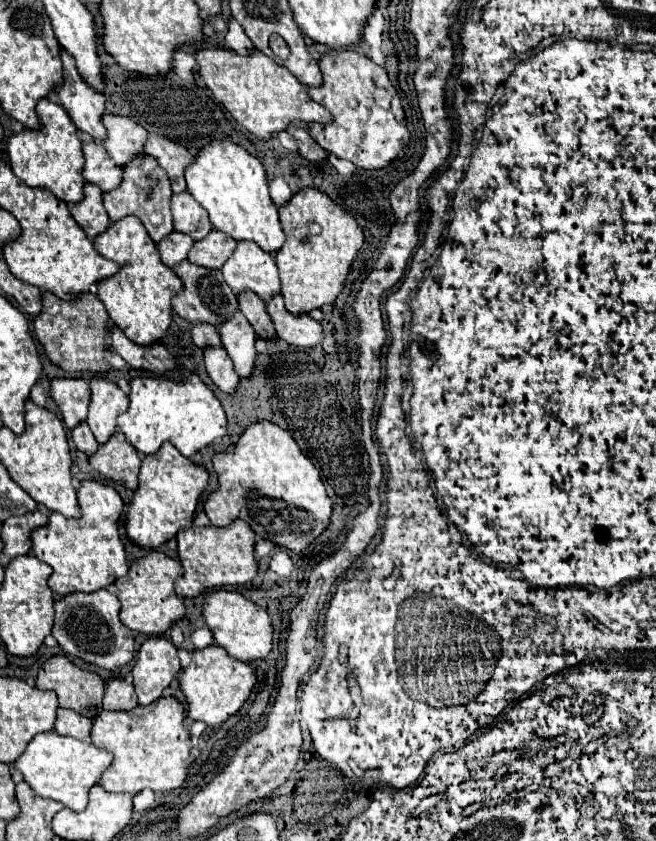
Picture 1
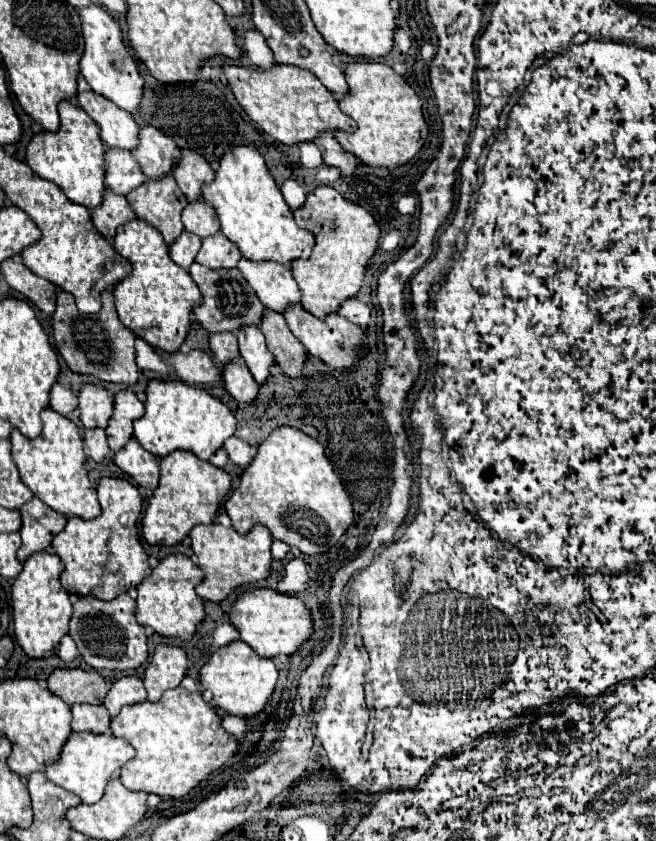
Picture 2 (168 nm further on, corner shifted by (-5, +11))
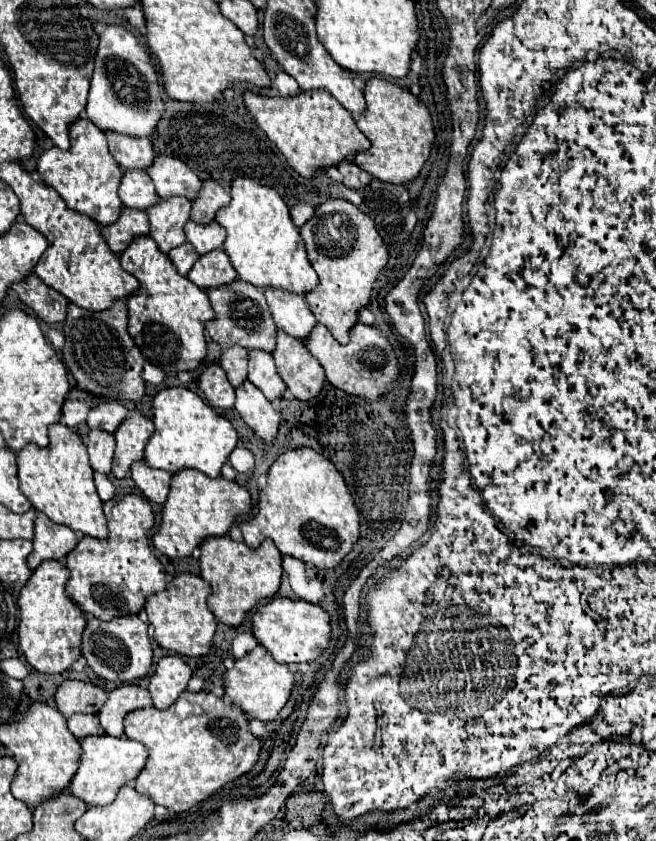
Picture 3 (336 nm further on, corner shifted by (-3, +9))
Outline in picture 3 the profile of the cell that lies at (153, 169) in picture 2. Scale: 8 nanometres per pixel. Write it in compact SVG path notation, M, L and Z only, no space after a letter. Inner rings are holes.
M156 153L152 165L146 169L146 173L154 181L156 193L160 197L182 195L182 197L194 199L194 195L200 187L198 175L178 157Z

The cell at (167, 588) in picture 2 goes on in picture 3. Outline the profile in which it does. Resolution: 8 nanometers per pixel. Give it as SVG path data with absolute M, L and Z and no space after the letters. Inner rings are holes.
M180 573L168 583L164 591L148 595L144 611L148 613L148 621L154 627L154 641L160 647L170 649L178 655L188 655L188 657L206 655L216 631L216 619L206 605L206 597L210 595L210 591L212 587L198 575Z

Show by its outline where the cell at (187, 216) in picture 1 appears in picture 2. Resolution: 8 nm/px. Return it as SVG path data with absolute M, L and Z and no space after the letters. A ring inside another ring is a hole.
M206 201L188 203L188 207L182 211L182 223L186 231L202 239L216 235L220 231L220 221L216 217L216 211Z

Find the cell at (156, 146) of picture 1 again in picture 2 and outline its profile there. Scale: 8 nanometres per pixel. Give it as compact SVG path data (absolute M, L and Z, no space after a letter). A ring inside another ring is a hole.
M184 149L180 163L174 167L174 179L186 199L192 203L202 199L202 185L214 179L214 171L202 155Z

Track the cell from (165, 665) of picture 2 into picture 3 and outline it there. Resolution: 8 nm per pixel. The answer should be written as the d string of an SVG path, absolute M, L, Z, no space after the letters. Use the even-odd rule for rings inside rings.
M180 655L162 657L148 685L154 707L158 709L170 707L180 697L180 693L186 689L190 677L192 677L192 669Z

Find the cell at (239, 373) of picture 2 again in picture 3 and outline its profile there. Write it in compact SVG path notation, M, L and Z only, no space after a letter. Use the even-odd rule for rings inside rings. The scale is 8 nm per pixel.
M250 381L238 385L234 409L242 415L242 419L252 427L258 437L262 437L266 443L272 441L282 417L280 411L274 409L274 405L264 397L258 387L254 387Z

